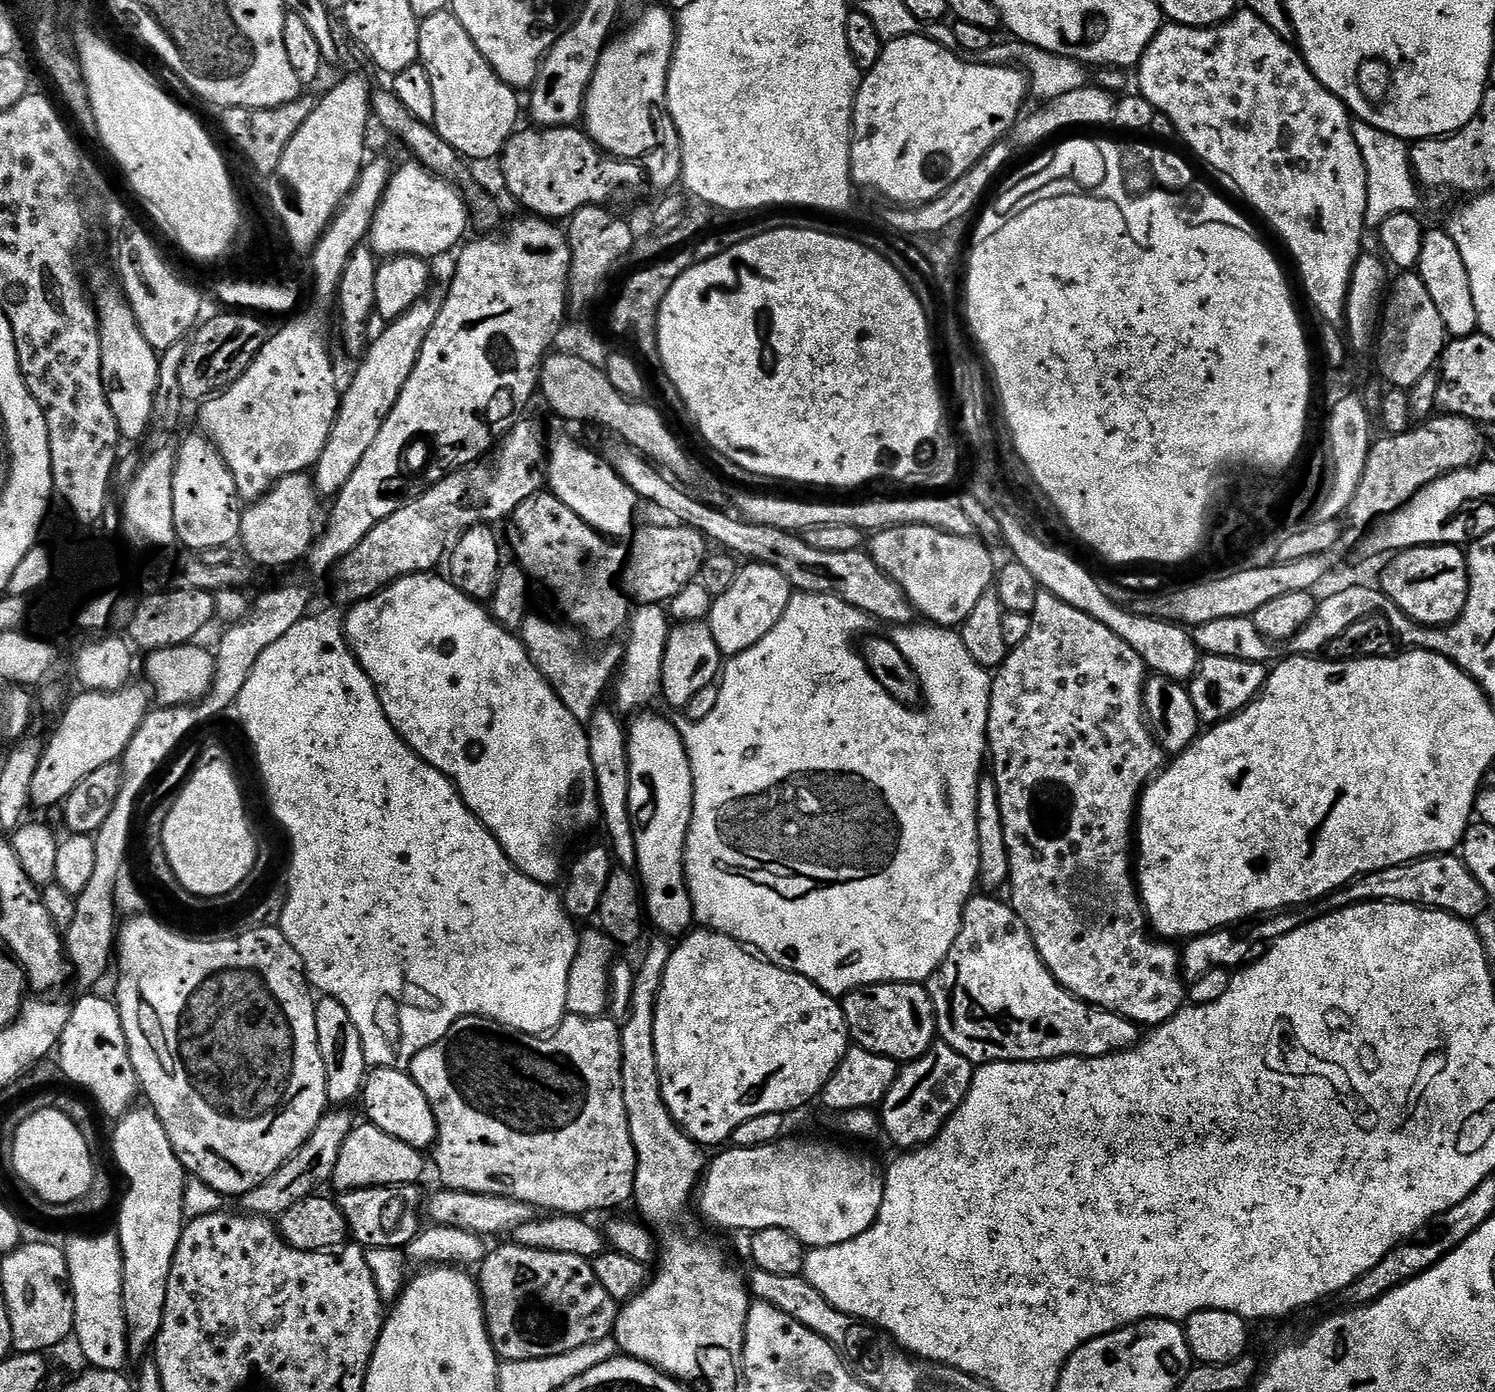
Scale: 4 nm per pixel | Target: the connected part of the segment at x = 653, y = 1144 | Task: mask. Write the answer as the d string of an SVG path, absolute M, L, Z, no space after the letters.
M656 938L660 940L652 940L648 944L648 949L644 952L644 961L641 962L640 968L635 969L634 972L634 986L632 987L632 1005L628 1007L628 1015L623 1017L620 1024L620 1041L622 1042L622 1098L626 1102L626 1118L630 1122L630 1138L634 1142L634 1150L636 1151L636 1177L634 1178L634 1190L632 1195L634 1197L634 1205L645 1216L643 1219L649 1225L652 1224L672 1224L675 1220L680 1220L684 1216L684 1211L688 1208L688 1199L693 1199L694 1193L697 1191L698 1185L706 1171L706 1156L702 1153L701 1145L697 1144L695 1140L685 1134L680 1126L674 1122L674 1118L668 1113L668 1107L664 1104L662 1098L662 1090L660 1089L660 1079L658 1078L658 1054L654 1050L654 1014L656 1013L656 996L660 992L662 986L662 978L666 974L666 962L670 962L670 954L672 953L673 945L667 939Z

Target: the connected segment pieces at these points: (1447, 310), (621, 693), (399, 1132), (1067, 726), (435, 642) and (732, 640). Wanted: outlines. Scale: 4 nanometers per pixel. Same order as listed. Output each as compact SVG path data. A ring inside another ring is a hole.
M1429 227L1424 234L1422 242L1422 258L1418 258L1415 271L1420 273L1422 282L1426 282L1426 291L1430 294L1430 299L1434 301L1434 307L1442 317L1445 330L1449 337L1468 337L1475 335L1479 329L1478 309L1474 306L1474 293L1470 290L1470 273L1466 271L1466 262L1462 259L1462 250L1458 250L1458 242L1443 227Z
M648 602L645 608L640 608L632 616L628 624L628 640L624 644L623 663L618 668L618 675L614 680L616 686L617 713L635 713L644 710L647 704L652 704L661 695L660 683L662 682L662 658L666 650L666 642L670 631L670 617L663 607L656 602ZM648 624L648 636L640 636L640 631Z
M372 1068L367 1073L362 1089L362 1101L368 1111L367 1119L378 1130L398 1138L398 1142L406 1142L406 1146L414 1146L421 1150L431 1149L436 1142L436 1119L434 1110L430 1110L430 1102L422 1090L412 1081L407 1071L398 1068Z
M1041 590L1038 602L1034 602L1031 618L1030 634L1026 634L1022 646L1011 649L1003 664L995 669L990 694L987 755L990 764L992 760L990 776L997 786L1002 831L1009 856L1007 883L1012 886L1010 903L1018 918L1022 918L1026 930L1030 930L1042 962L1068 993L1087 1004L1104 1008L1108 1012L1117 1012L1137 1026L1165 1024L1175 1012L1185 1007L1186 981L1180 970L1180 952L1172 949L1175 947L1171 943L1148 940L1150 925L1134 879L1134 825L1138 801L1153 777L1166 764L1166 753L1156 743L1144 715L1146 669L1142 658L1138 658L1138 654L1134 654L1134 650L1130 650L1130 646L1126 646L1118 634L1106 630L1102 622L1094 622L1090 614L1082 614L1082 610L1066 606L1066 602L1054 594Z
M436 575L403 576L369 600L361 600L359 604L351 605L347 609L348 616L346 612L342 620L344 639L347 640L362 670L370 678L390 726L394 726L394 730L407 742L408 747L413 748L427 764L443 772L456 785L464 805L488 827L492 837L500 843L512 865L521 874L534 878L539 884L555 885L555 880L557 883L562 876L560 855L564 852L564 843L575 832L584 832L592 823L600 820L594 765L590 763L590 746L585 725L577 721L559 701L558 694L529 660L519 635L515 631L503 628L483 603L462 594L462 590L458 590L443 575Z
M745 563L734 578L734 586L713 599L706 621L710 634L714 634L721 657L737 656L742 654L742 650L750 650L754 642L762 642L762 638L774 630L778 618L782 618L793 591L792 584L782 570L774 570L774 566L769 564Z

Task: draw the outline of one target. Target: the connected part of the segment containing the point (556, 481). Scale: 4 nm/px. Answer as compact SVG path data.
M568 436L558 437L553 444L551 441L550 451L546 456L546 484L552 495L557 496L566 506L570 506L570 510L574 510L574 514L578 514L578 518L582 518L582 522L589 528L593 528L601 537L625 536L628 538L633 535L632 519L636 516L636 504L638 505L638 497L634 490L619 477L608 460L606 462L602 457L595 456L590 449L583 448L578 441L571 440Z

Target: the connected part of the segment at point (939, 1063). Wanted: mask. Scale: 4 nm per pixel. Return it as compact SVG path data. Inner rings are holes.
M943 1042L933 1043L926 1054L907 1061L897 1071L894 1086L890 1086L884 1103L878 1108L885 1134L900 1150L915 1150L931 1144L966 1098L972 1085L973 1071L972 1061Z

